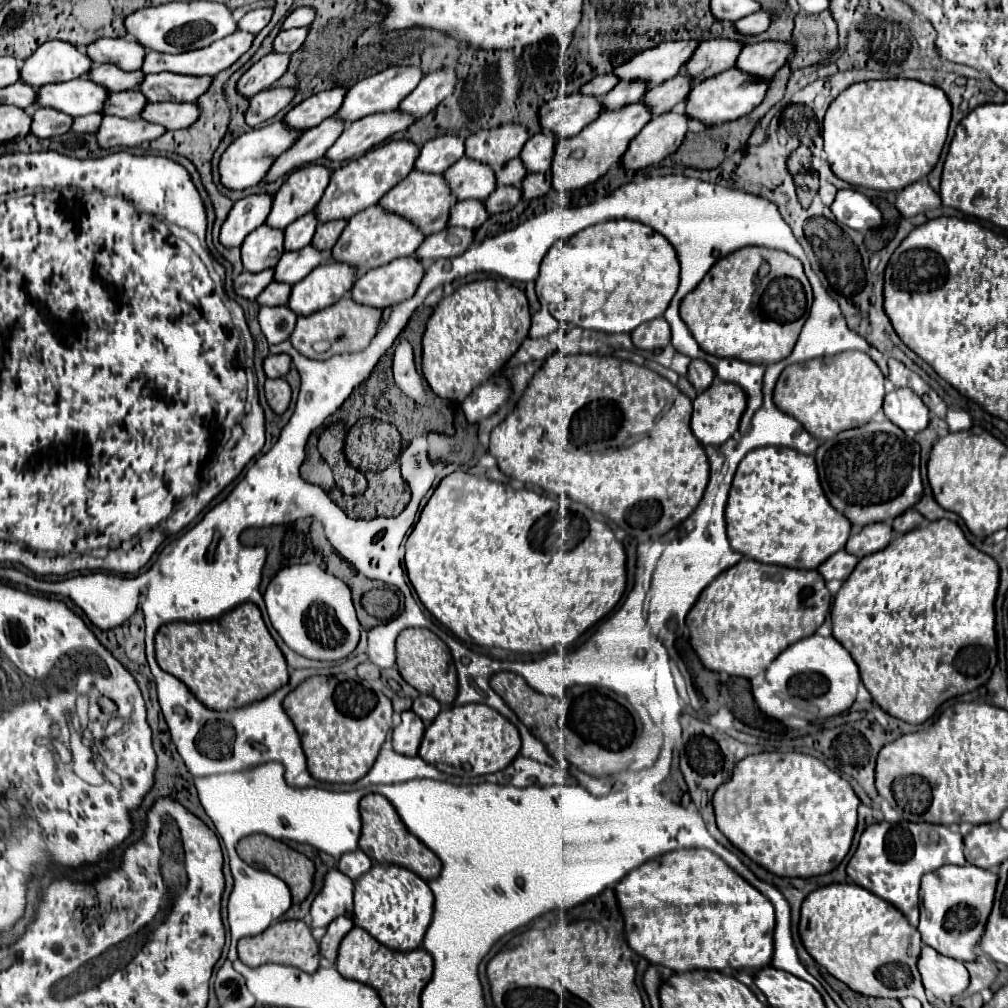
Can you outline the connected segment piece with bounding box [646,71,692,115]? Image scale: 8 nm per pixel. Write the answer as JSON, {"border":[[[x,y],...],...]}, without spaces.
{"border":[[[680,71],[674,79],[662,83],[658,87],[648,89],[646,91],[646,103],[652,109],[652,113],[660,115],[660,113],[670,111],[678,103],[682,103],[688,97],[690,89],[692,89],[690,83],[692,83],[692,79],[688,77],[688,73]]]}

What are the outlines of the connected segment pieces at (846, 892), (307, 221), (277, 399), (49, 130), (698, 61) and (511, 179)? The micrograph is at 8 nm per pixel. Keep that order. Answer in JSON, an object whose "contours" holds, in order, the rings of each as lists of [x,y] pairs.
{"contours":[[[[834,883],[812,891],[802,903],[800,917],[800,937],[808,953],[836,979],[846,983],[852,991],[870,997],[916,997],[924,1001],[922,977],[918,971],[918,955],[920,955],[920,933],[916,927],[908,923],[904,913],[890,905],[888,901],[876,897],[874,893],[862,889],[856,883]]],[[[308,213],[302,219],[296,219],[290,227],[284,229],[284,249],[286,251],[298,251],[312,243],[312,237],[318,227],[316,213]]],[[[268,379],[266,381],[266,399],[270,407],[280,415],[288,409],[292,399],[292,389],[286,379]]],[[[38,107],[32,113],[32,133],[38,137],[56,137],[72,129],[72,117],[50,107]]],[[[708,39],[702,41],[692,55],[692,59],[686,63],[690,77],[698,83],[712,75],[718,75],[726,69],[732,69],[736,65],[736,59],[742,51],[744,43],[734,39]]],[[[512,159],[512,161],[508,161],[498,173],[496,173],[496,177],[498,177],[498,183],[502,183],[502,185],[520,185],[522,183],[522,179],[526,177],[526,167],[524,167],[524,163],[522,163],[522,159]]]]}

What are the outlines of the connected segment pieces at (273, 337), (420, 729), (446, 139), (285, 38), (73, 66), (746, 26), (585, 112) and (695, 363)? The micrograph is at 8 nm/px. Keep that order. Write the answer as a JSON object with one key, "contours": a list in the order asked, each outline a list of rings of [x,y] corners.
{"contours":[[[[288,305],[262,307],[258,313],[258,321],[260,321],[262,333],[266,335],[268,343],[280,343],[280,341],[290,339],[296,319],[298,315],[294,315],[294,311],[290,311]]],[[[404,711],[402,713],[402,723],[398,727],[394,727],[394,735],[392,735],[392,743],[394,743],[394,751],[414,757],[418,755],[418,747],[424,735],[424,723],[422,719],[418,719],[418,715],[414,715],[412,711]]],[[[442,135],[438,139],[430,139],[430,143],[422,145],[420,149],[416,169],[426,173],[444,173],[460,157],[464,157],[464,151],[464,139],[458,135]]],[[[300,27],[300,29],[290,29],[290,31],[280,31],[278,37],[274,39],[274,51],[278,53],[294,53],[302,43],[306,41],[306,35],[310,33],[310,27]]],[[[48,41],[40,45],[30,59],[26,59],[20,77],[32,87],[44,87],[48,83],[62,83],[78,79],[90,73],[94,61],[66,41]]],[[[762,9],[758,13],[752,13],[752,15],[746,15],[742,19],[738,19],[734,25],[738,27],[740,33],[746,33],[746,35],[758,35],[758,33],[764,33],[772,23],[772,13]]],[[[566,95],[540,109],[540,125],[558,137],[574,137],[602,113],[602,103],[592,95]]],[[[692,359],[688,367],[688,379],[696,387],[696,391],[704,391],[714,383],[714,367],[702,359]]]]}

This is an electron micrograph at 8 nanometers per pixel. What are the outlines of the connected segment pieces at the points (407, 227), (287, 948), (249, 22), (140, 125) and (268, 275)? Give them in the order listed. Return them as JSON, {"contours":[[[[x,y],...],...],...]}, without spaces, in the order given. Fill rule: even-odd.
{"contours":[[[[372,205],[348,221],[338,243],[332,247],[332,257],[336,261],[358,267],[360,273],[366,273],[368,269],[386,265],[398,257],[414,255],[424,239],[426,237],[422,235],[422,231],[418,231],[418,227],[412,227],[412,223],[406,217],[392,215],[390,211],[382,209],[380,205]]],[[[276,921],[274,925],[266,929],[266,933],[240,939],[238,955],[240,955],[240,961],[250,967],[258,967],[266,963],[280,963],[280,965],[298,967],[306,973],[314,973],[320,967],[320,947],[316,939],[312,937],[310,927],[304,921]]],[[[266,7],[266,9],[254,9],[250,13],[246,13],[240,21],[238,21],[238,29],[242,31],[250,31],[250,33],[260,33],[272,19],[272,9]]],[[[106,115],[102,119],[100,131],[98,131],[98,143],[104,149],[110,147],[136,147],[142,145],[144,141],[158,139],[164,135],[166,129],[156,123],[146,123],[144,119],[122,119],[122,117],[112,117]]],[[[266,269],[260,273],[244,271],[242,275],[238,275],[234,279],[234,289],[238,295],[242,295],[246,299],[256,299],[268,287],[270,281],[274,281],[274,269]]]]}

